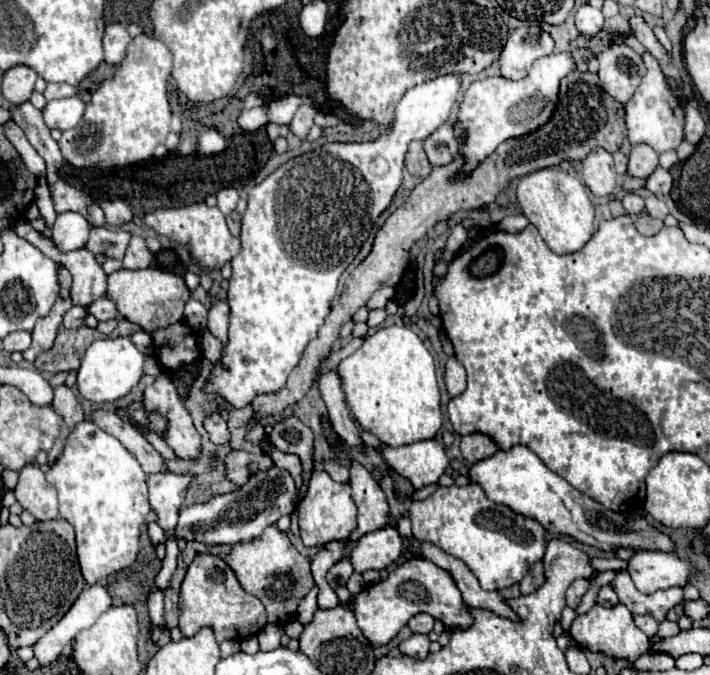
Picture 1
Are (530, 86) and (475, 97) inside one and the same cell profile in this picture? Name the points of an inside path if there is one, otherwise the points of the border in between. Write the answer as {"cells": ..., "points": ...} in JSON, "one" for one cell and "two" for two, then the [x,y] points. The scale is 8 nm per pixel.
{"cells":"one","points":[[504,103]]}

